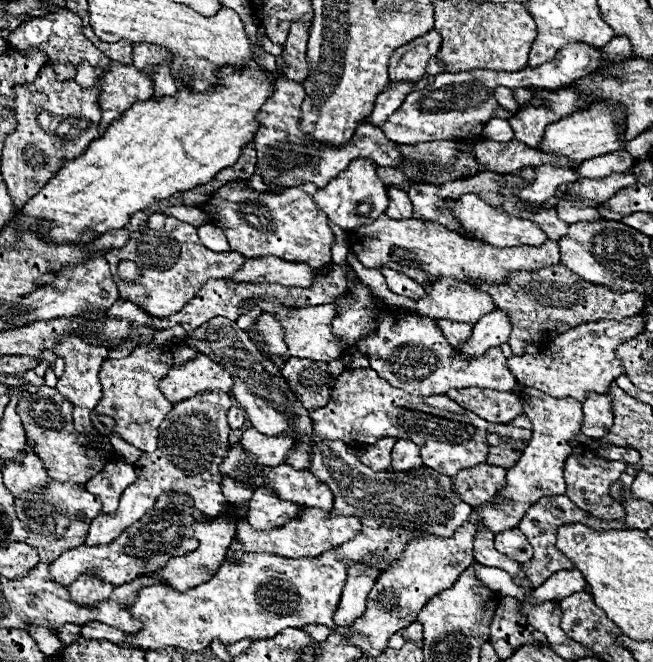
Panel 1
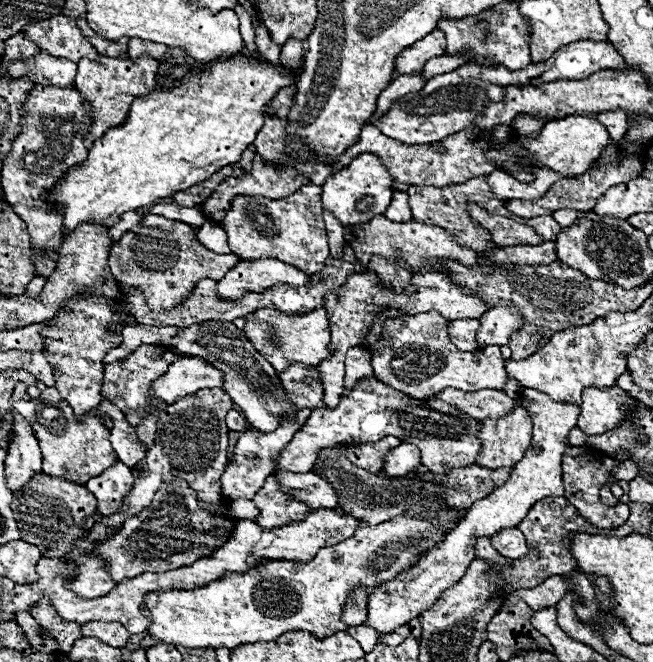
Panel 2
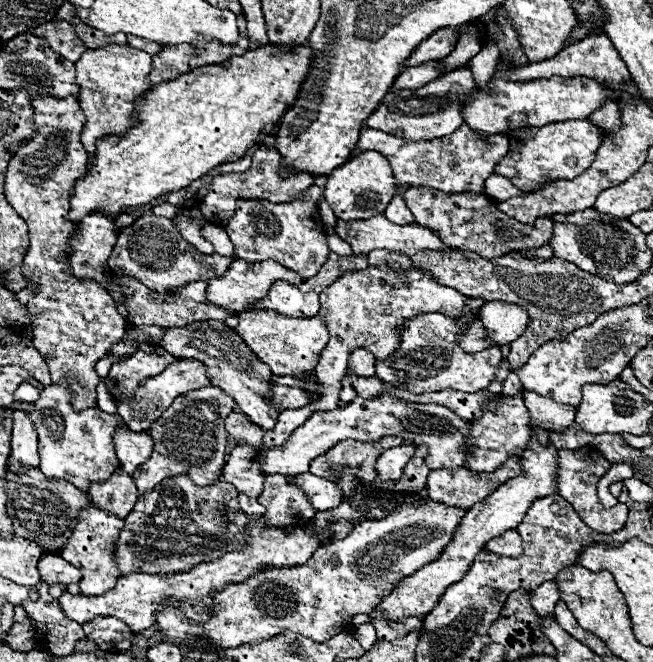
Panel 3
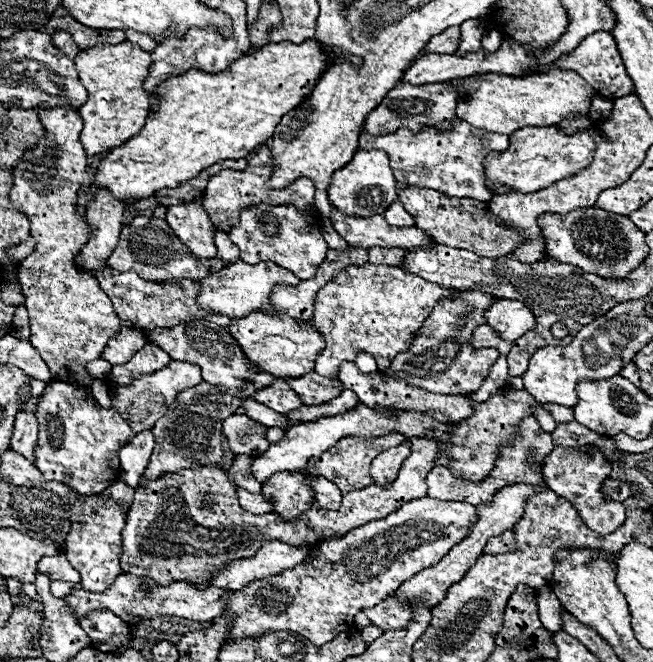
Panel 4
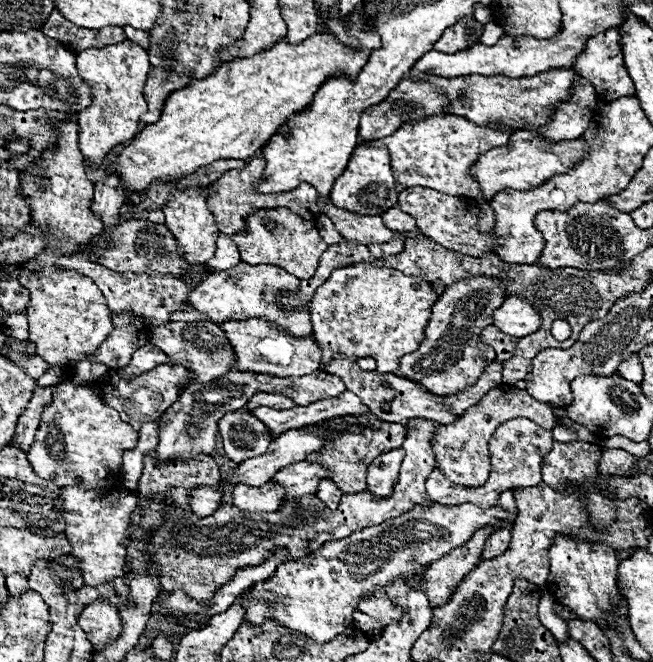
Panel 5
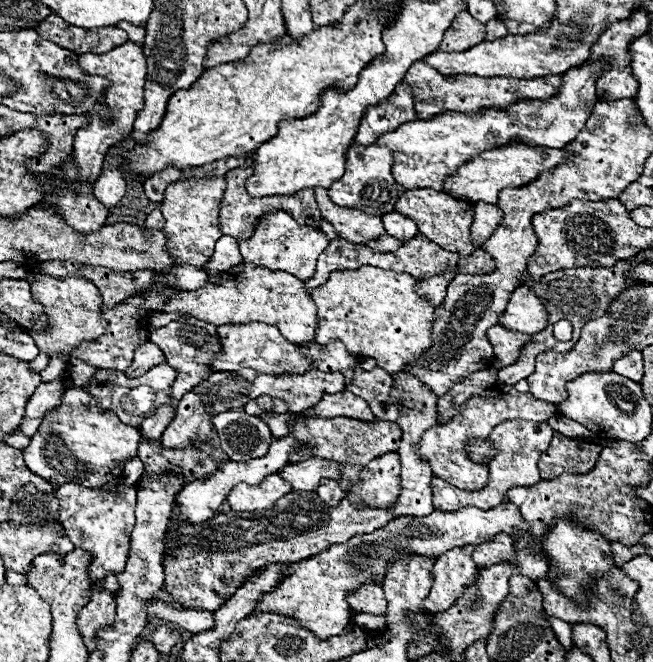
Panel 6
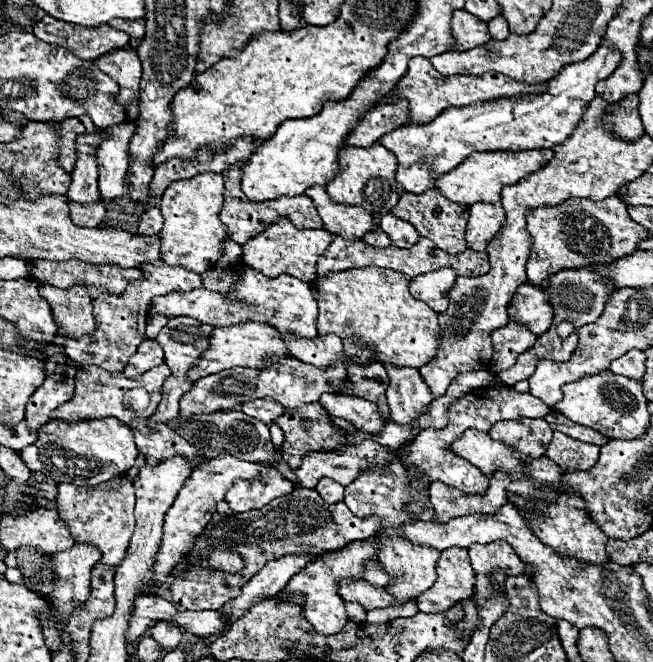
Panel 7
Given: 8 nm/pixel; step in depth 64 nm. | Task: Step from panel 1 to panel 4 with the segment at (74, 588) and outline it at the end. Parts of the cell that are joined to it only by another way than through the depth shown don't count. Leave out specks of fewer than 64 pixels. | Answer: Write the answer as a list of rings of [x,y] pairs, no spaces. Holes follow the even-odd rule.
[[[72,496],[70,510],[72,528],[66,536],[66,560],[82,574],[82,588],[88,592],[104,592],[122,574],[122,538],[120,532],[126,522],[126,510],[122,510],[112,500],[98,500],[96,496]]]

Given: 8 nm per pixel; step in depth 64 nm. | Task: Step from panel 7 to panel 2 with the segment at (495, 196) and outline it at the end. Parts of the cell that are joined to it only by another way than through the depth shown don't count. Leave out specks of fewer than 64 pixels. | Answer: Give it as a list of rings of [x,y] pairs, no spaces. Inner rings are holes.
[[[574,114],[574,116],[566,116],[562,120],[552,120],[552,122],[544,124],[538,138],[526,138],[526,136],[520,136],[514,132],[512,140],[516,140],[518,144],[520,142],[524,144],[524,148],[532,154],[534,166],[546,166],[550,170],[570,174],[570,176],[584,174],[588,170],[588,164],[598,160],[600,152],[604,152],[612,142],[606,126],[598,122],[596,114],[586,114],[586,116]]]

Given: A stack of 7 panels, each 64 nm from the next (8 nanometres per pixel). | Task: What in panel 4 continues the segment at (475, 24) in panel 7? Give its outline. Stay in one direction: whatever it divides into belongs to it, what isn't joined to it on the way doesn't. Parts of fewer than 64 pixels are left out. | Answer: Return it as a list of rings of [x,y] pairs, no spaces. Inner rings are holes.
[[[450,26],[442,34],[430,38],[424,54],[454,54],[460,44],[460,26]]]

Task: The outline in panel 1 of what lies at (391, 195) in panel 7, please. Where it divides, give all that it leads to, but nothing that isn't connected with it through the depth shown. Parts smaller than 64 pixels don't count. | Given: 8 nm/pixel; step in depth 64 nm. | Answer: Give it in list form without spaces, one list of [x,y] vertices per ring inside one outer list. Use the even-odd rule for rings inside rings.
[[[356,158],[350,162],[348,170],[340,172],[326,188],[322,188],[318,194],[314,194],[314,202],[318,208],[342,230],[354,230],[366,224],[372,224],[378,216],[382,216],[388,208],[388,194],[386,184],[376,176],[376,164],[372,160]]]

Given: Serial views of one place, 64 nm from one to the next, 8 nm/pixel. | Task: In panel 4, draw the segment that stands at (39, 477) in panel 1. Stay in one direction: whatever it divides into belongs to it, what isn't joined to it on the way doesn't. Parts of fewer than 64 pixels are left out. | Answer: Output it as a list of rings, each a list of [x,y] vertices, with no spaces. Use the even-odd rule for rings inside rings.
[[[20,412],[14,420],[12,450],[28,458],[32,464],[34,464],[34,444],[38,440],[36,434],[38,434],[38,422],[34,412]]]

